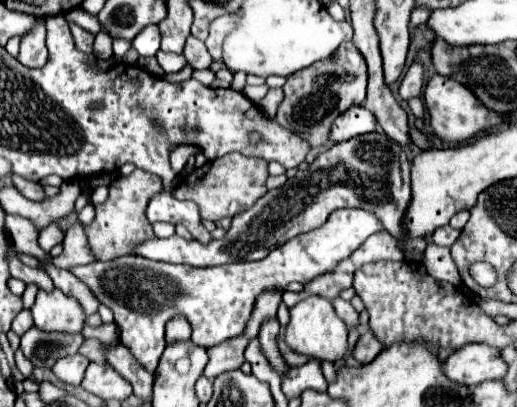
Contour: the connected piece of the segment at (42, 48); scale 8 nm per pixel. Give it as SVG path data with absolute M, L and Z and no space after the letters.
M37 18L37 40L21 40L17 58L27 68L43 68L45 66L47 46L45 46L45 20L43 18Z

